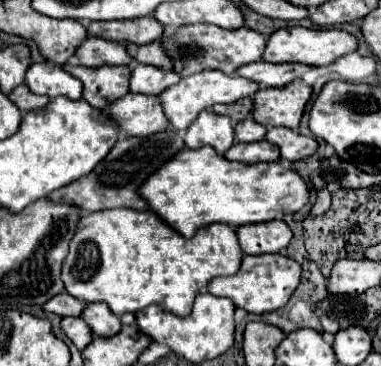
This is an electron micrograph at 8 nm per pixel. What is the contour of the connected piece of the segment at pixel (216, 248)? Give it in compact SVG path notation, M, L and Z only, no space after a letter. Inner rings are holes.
M99 210L79 220L77 232L69 244L61 280L65 284L65 290L77 300L85 304L107 302L117 316L125 312L139 312L149 304L165 304L177 316L187 316L191 312L195 296L203 288L207 288L209 280L215 276L235 274L241 268L243 256L245 254L237 242L235 228L227 224L209 224L203 228L203 238L187 240L177 230L169 228L157 214L153 214L153 210Z

